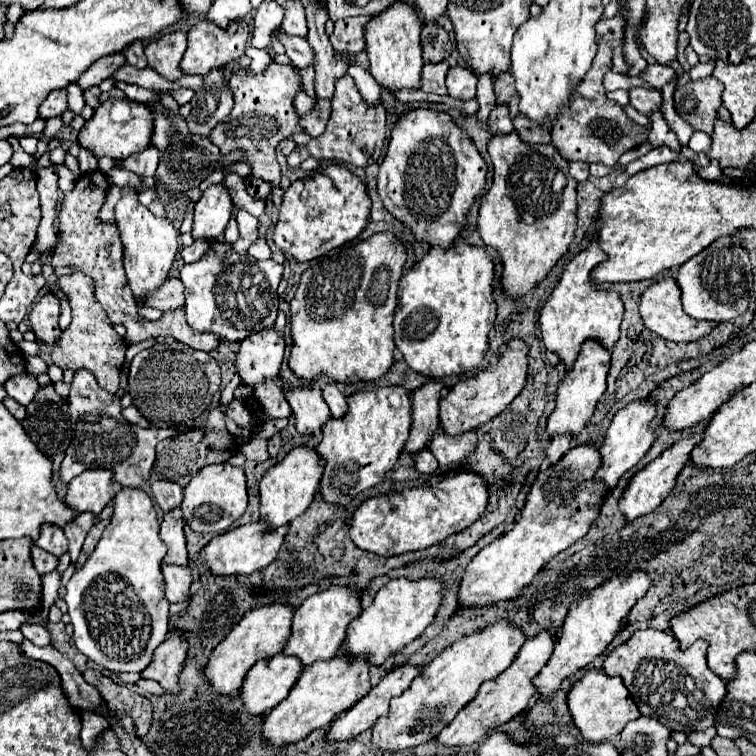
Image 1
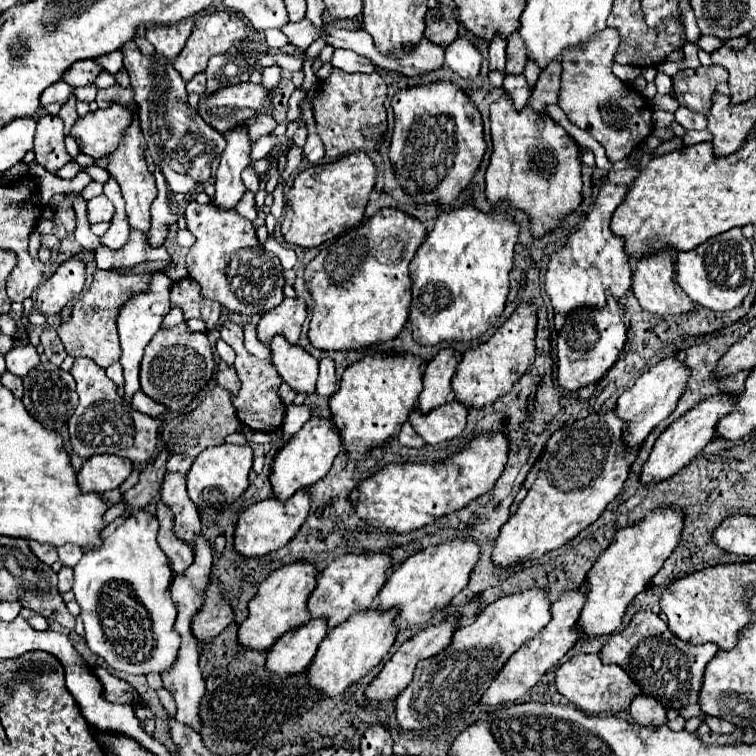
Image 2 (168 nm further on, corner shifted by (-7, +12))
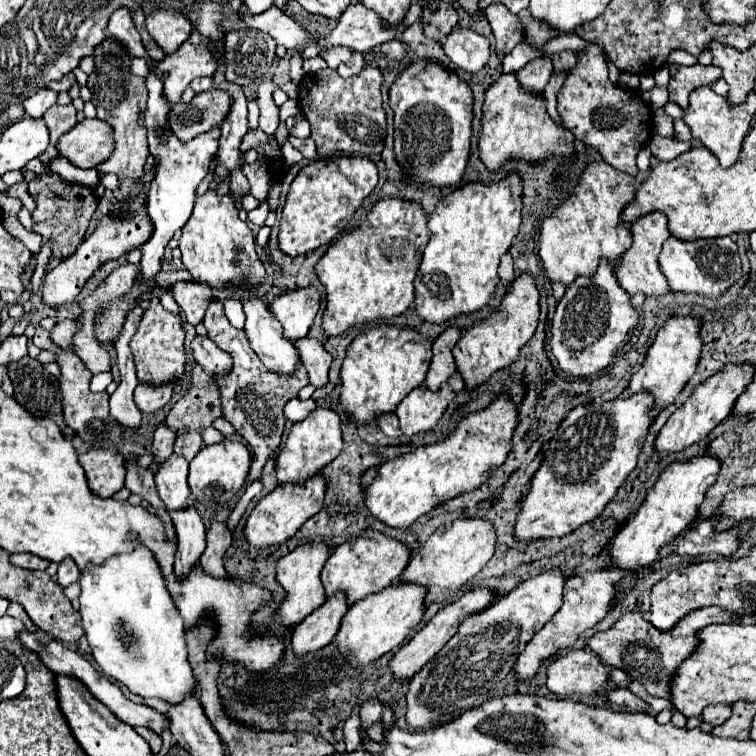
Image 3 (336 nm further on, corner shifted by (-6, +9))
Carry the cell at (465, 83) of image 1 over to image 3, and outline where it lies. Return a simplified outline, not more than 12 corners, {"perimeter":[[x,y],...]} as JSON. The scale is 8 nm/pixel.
{"perimeter":[[456,27],[444,51],[456,67],[478,73],[490,43],[474,29]]}

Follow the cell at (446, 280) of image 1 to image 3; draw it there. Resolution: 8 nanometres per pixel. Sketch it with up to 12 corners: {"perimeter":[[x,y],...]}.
{"perimeter":[[522,179],[470,181],[428,219],[416,313],[488,307]]}

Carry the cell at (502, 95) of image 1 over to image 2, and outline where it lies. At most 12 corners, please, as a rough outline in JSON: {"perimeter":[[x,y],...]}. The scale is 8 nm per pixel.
{"perimeter":[[519,32],[507,40],[507,74],[519,76],[527,64]]}

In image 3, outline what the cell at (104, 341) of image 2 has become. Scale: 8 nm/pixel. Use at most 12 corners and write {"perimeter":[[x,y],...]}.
{"perimeter":[[74,319],[58,321],[50,331],[54,343],[72,351],[72,335],[76,331]]}

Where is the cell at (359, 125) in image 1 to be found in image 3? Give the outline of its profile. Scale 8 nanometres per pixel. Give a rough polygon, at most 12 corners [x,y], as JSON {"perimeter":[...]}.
{"perimeter":[[382,71],[306,73],[300,109],[320,159],[382,153]]}

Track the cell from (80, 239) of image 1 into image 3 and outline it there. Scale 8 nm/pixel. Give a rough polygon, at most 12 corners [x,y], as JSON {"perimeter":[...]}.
{"perimeter":[[174,283],[172,293],[186,321],[204,319],[212,289]]}

